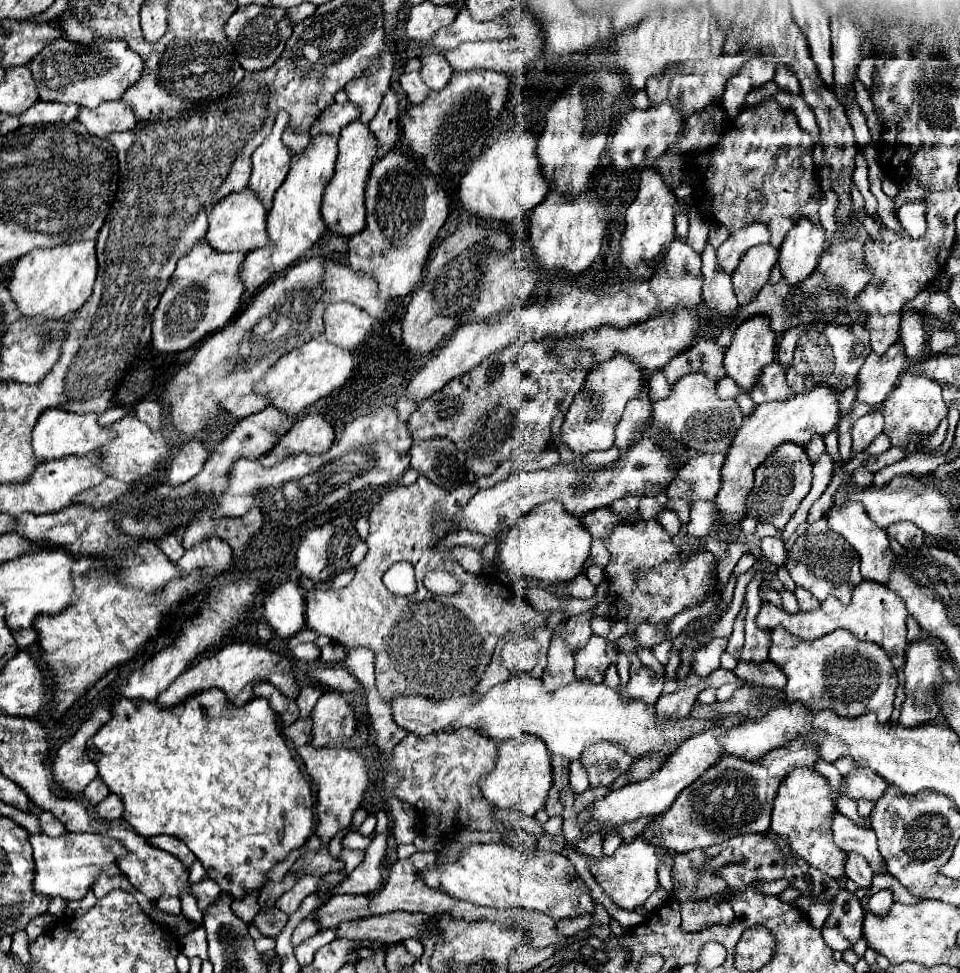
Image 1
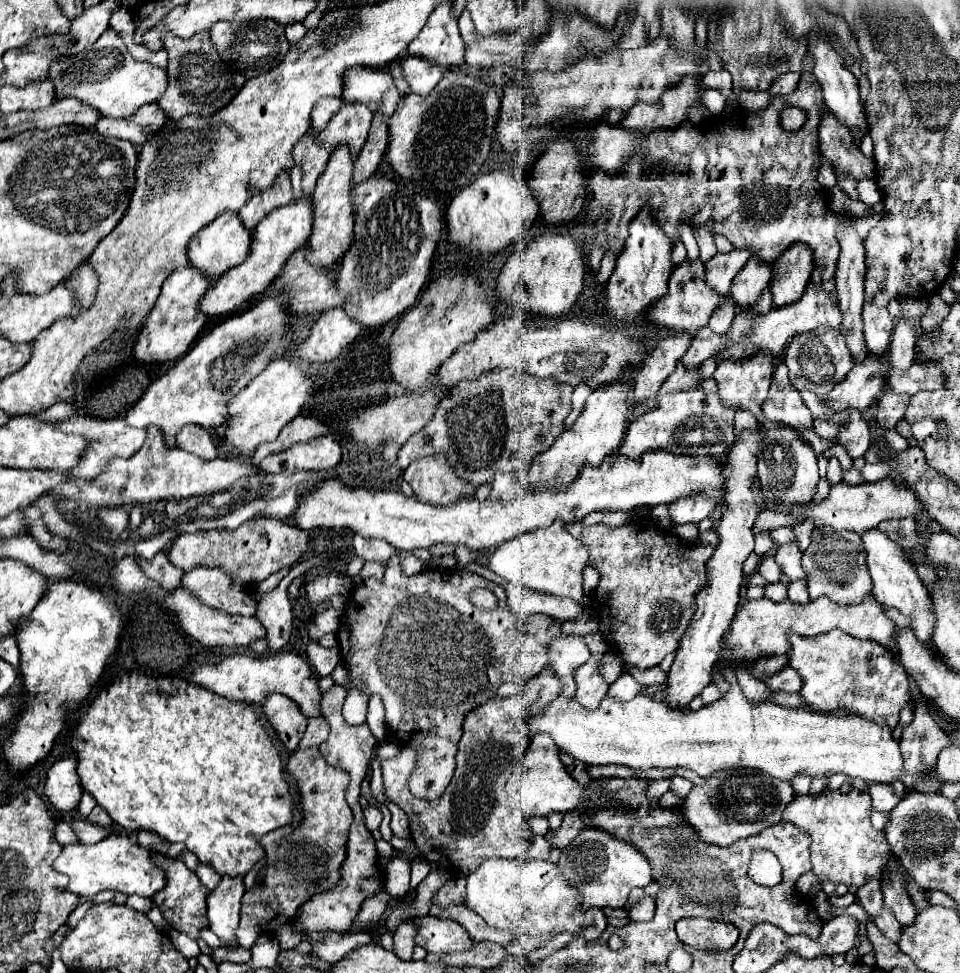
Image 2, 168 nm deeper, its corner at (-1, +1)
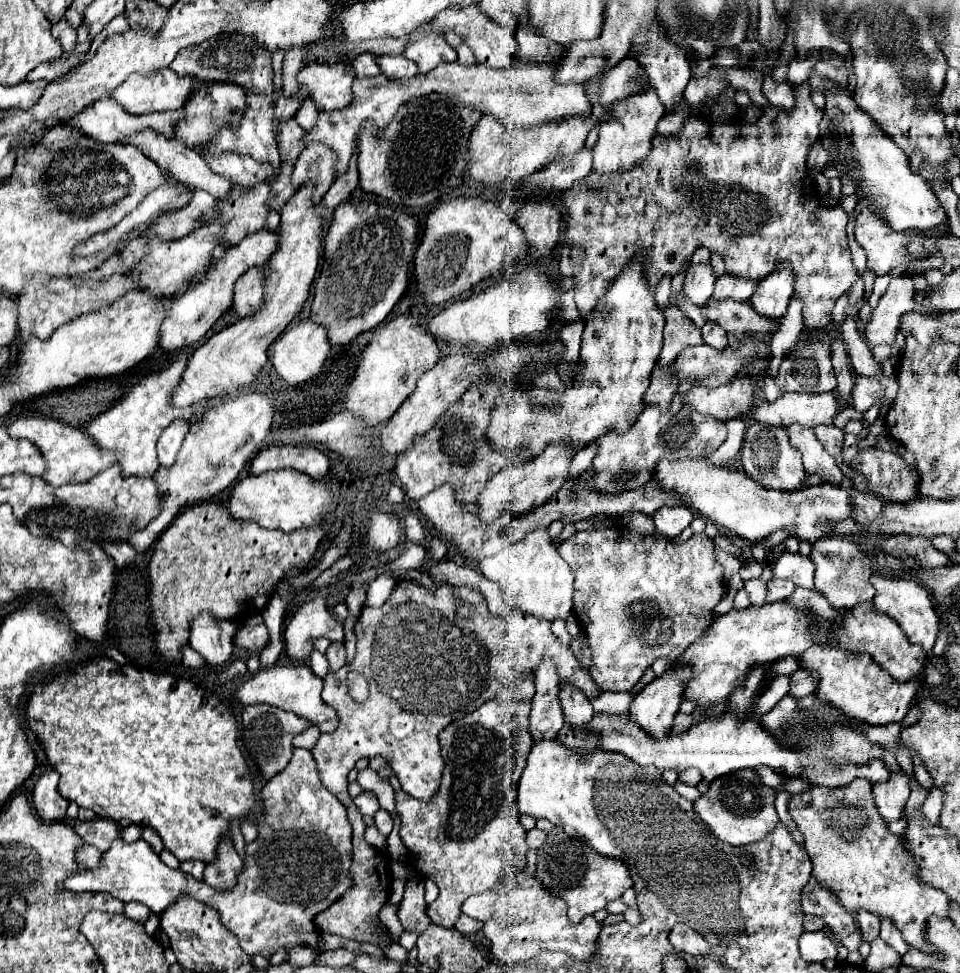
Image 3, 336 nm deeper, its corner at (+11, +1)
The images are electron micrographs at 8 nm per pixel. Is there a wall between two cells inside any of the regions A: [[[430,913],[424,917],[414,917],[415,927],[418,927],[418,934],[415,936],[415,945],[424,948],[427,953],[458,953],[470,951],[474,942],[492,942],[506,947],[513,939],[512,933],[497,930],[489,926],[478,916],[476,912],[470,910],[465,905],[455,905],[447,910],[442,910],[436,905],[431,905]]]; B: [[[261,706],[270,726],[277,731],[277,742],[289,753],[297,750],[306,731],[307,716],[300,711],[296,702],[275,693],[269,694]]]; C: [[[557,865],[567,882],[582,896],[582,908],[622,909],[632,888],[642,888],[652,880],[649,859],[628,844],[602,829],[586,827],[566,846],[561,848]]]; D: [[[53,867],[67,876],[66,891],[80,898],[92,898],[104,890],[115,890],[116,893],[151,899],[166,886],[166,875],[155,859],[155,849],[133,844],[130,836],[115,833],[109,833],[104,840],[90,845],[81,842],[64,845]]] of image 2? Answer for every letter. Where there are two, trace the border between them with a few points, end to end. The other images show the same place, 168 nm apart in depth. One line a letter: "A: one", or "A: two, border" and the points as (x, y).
A: two, border (429, 915), (454, 919), (467, 932), (473, 942)
B: one
C: one
D: one

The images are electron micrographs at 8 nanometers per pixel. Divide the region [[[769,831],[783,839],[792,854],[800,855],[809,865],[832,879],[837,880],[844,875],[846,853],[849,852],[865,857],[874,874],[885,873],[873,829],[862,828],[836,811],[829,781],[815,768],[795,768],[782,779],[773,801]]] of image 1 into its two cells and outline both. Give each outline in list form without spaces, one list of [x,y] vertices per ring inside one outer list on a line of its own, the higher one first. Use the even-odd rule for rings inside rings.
[[[800,767],[789,772],[778,785],[772,805],[770,832],[783,839],[792,854],[800,855],[825,876],[838,879],[844,875],[846,852],[839,850],[832,835],[832,815],[836,812],[830,784],[826,777],[811,767]]]
[[[837,811],[832,815],[831,829],[839,850],[859,853],[869,862],[874,874],[885,873],[884,860],[879,854],[878,839],[873,829],[862,828]]]

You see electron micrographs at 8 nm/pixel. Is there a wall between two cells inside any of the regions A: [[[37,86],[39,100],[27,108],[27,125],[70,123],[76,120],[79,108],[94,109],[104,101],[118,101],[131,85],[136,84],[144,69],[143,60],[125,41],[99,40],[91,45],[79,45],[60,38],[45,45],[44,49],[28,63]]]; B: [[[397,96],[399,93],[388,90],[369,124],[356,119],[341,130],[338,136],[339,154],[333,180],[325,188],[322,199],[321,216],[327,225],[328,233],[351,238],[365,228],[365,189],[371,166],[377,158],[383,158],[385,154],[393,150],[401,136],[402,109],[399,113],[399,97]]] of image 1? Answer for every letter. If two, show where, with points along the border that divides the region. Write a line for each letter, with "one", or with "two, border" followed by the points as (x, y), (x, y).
A: two, border (39, 100), (73, 103), (80, 107)
B: two, border (368, 124), (367, 127), (377, 141), (376, 155), (378, 157)

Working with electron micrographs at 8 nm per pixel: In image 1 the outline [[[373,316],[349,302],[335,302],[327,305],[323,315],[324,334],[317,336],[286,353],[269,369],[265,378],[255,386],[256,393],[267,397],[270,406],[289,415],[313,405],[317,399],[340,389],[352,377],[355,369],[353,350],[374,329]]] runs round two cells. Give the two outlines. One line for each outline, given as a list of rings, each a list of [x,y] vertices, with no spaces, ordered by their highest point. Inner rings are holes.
[[[335,302],[327,305],[324,322],[324,338],[343,349],[354,350],[374,329],[373,316],[349,302]]]
[[[317,336],[286,353],[269,369],[265,378],[255,386],[256,393],[267,397],[270,406],[289,415],[313,405],[317,399],[340,389],[352,377],[355,369],[354,352],[329,343],[324,336]]]

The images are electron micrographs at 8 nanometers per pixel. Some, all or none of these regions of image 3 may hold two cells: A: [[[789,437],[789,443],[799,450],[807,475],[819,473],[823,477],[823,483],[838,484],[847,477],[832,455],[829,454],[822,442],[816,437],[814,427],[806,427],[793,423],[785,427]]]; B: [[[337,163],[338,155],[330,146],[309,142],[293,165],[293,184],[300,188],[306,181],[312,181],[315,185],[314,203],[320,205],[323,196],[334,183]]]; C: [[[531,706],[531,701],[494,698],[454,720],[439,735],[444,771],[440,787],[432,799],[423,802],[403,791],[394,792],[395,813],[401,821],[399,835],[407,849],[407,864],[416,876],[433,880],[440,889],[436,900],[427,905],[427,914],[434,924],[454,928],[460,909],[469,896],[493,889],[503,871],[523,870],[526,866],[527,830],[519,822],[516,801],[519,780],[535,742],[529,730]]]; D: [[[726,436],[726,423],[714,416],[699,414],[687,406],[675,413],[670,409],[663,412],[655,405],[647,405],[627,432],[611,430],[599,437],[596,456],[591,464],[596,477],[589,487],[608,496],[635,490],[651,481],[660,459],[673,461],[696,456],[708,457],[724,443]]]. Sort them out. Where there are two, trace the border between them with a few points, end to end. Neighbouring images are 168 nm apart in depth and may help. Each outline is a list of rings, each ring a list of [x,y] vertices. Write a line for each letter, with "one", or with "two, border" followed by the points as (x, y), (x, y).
A: one
B: one
C: one
D: one

